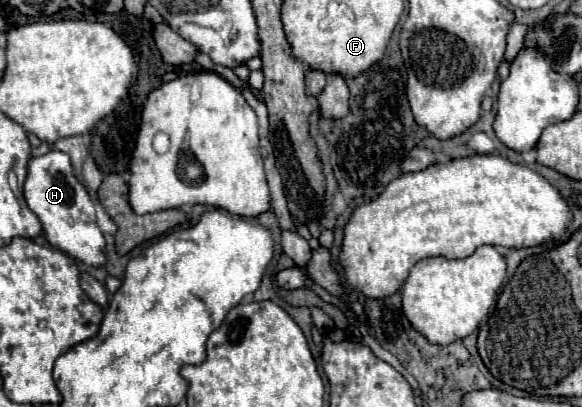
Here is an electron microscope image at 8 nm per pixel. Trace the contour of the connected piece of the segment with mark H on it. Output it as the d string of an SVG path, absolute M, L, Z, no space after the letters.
M48 151L46 155L32 157L28 161L28 175L24 181L24 199L28 207L36 213L42 223L44 237L48 243L70 257L82 261L84 265L104 265L104 235L96 223L96 209L82 187L82 183L74 177L70 157L62 151Z

